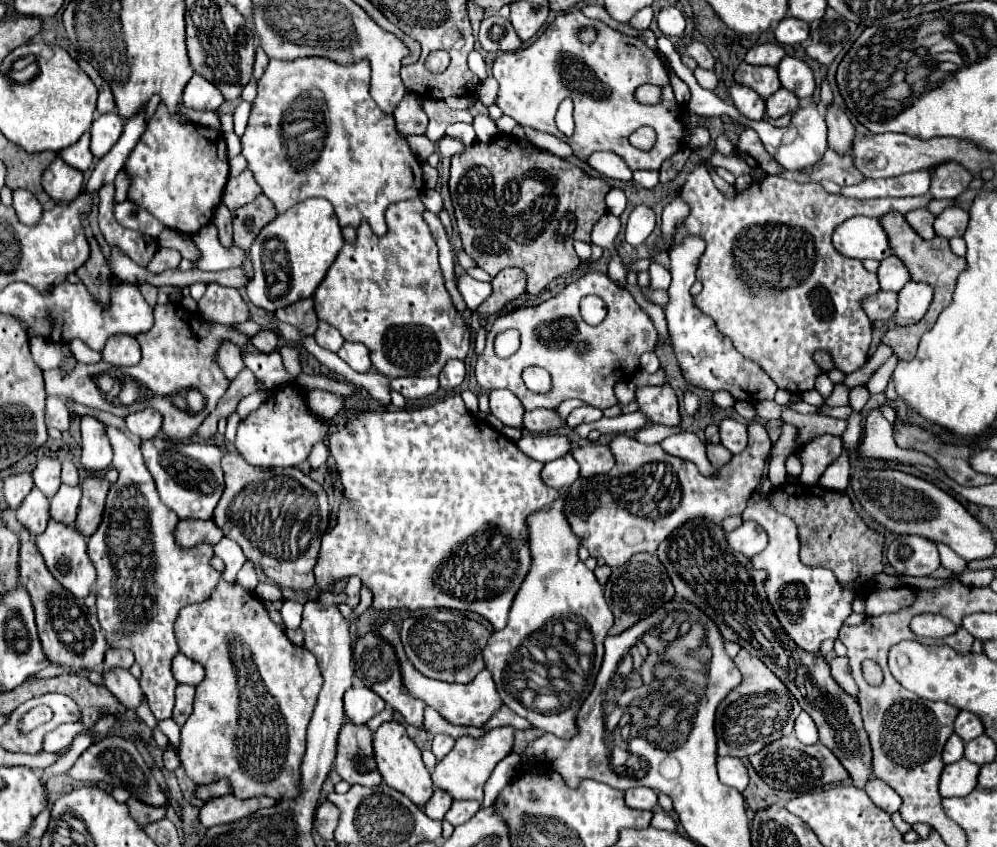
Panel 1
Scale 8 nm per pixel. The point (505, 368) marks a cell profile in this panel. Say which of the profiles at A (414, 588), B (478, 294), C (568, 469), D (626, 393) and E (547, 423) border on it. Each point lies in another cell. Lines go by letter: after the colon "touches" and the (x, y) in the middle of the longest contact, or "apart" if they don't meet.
A: apart
B: apart
C: apart
D: touches (615, 386)
E: touches (539, 408)

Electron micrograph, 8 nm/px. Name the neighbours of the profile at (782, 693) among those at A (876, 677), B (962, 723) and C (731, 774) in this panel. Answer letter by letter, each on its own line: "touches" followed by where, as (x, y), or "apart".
A: apart
B: apart
C: touches (729, 755)

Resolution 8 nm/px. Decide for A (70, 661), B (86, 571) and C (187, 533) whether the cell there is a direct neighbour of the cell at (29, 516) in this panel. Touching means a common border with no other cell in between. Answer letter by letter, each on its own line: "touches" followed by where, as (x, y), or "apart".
A: touches (28, 531)
B: touches (44, 529)
C: apart

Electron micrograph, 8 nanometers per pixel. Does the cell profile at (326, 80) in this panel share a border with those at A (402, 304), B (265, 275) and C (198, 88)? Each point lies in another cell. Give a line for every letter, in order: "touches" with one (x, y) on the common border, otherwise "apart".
A: touches (384, 218)
B: touches (317, 197)
C: apart

